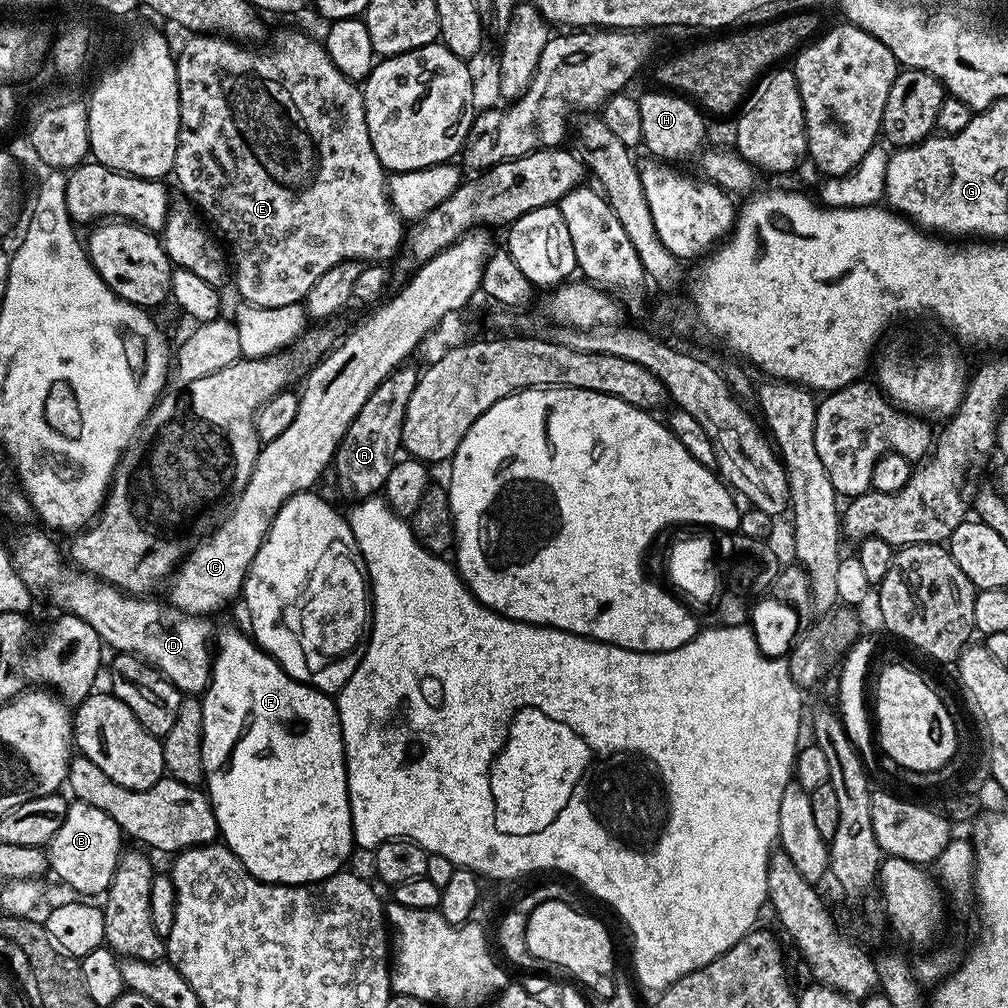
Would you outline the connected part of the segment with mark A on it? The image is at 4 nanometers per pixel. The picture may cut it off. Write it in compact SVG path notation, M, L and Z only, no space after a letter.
M408 367L395 368L377 386L374 394L366 398L366 406L358 410L354 422L350 422L342 442L336 447L334 457L336 484L346 495L356 496L352 498L377 495L383 489L393 463L401 451L400 435L404 425L406 406L410 402L410 394L414 394L414 386L420 380L420 372Z

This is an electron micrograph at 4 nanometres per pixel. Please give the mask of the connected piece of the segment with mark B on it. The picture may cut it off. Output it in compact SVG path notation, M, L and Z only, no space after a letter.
M73 799L66 810L66 818L62 818L62 826L58 826L54 838L46 845L46 864L62 883L69 884L76 891L73 893L96 898L96 895L107 893L125 844L118 822L114 822L106 810Z

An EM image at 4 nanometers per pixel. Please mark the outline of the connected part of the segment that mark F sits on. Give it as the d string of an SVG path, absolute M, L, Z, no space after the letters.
M228 628L214 640L216 649L212 677L208 679L208 687L202 693L202 766L206 795L212 802L216 827L223 843L240 859L242 866L255 880L261 880L263 884L316 884L319 880L335 876L341 871L347 865L344 863L347 862L348 855L354 852L348 797L348 761L344 758L344 739L336 701L329 693L320 692L308 684L301 684L292 676L287 676L273 656L269 656L255 639L245 636L236 628Z

